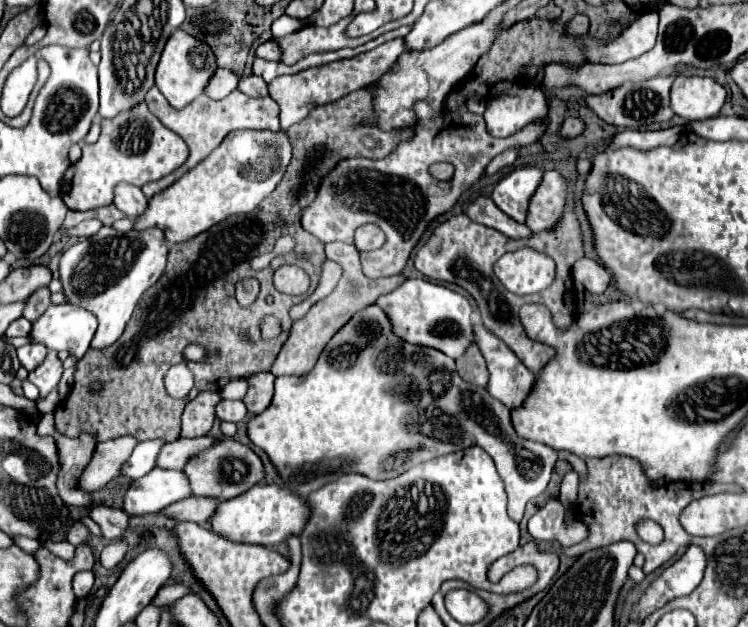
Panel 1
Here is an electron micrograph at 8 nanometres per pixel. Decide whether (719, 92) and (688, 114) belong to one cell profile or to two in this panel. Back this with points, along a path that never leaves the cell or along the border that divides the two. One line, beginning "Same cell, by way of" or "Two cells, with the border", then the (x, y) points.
Same cell, by way of (705, 113)

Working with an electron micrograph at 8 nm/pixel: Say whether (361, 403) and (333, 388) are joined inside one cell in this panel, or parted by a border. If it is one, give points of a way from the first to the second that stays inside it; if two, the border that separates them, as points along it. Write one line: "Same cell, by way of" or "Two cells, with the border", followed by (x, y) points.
Same cell, by way of (348, 393)

